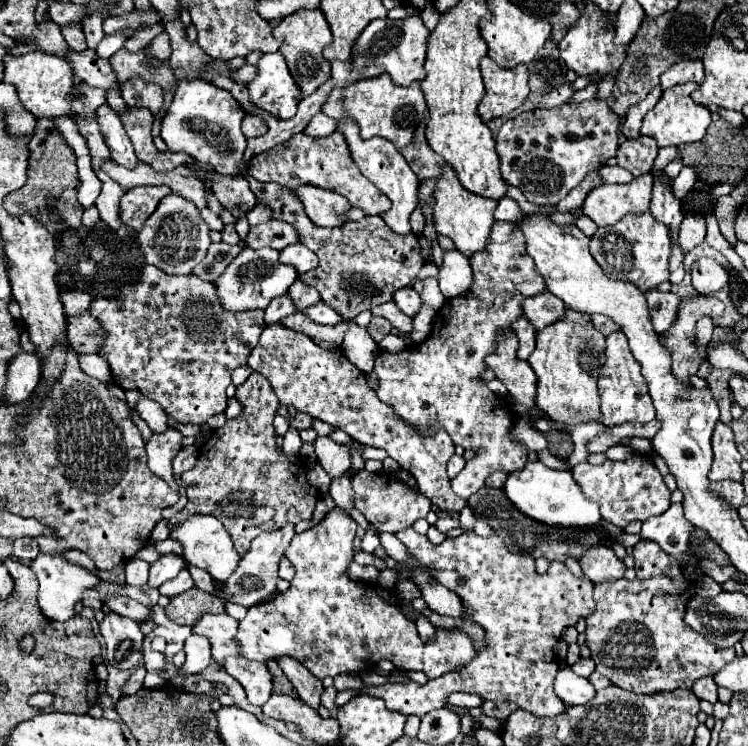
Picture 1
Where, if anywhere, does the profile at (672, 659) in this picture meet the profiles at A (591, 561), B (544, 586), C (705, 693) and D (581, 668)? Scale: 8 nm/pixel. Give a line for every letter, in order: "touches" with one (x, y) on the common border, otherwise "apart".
A: touches (609, 580)
B: touches (594, 602)
C: touches (699, 678)
D: touches (593, 661)

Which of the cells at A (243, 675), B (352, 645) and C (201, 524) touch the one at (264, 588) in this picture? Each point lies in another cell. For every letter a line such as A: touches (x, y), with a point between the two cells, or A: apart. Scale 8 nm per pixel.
A: apart
B: touches (262, 601)
C: touches (232, 571)

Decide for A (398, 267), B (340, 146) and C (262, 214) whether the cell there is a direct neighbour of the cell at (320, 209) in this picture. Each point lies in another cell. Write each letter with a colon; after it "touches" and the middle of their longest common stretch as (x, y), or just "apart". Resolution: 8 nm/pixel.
A: touches (309, 217)
B: touches (326, 189)
C: apart

